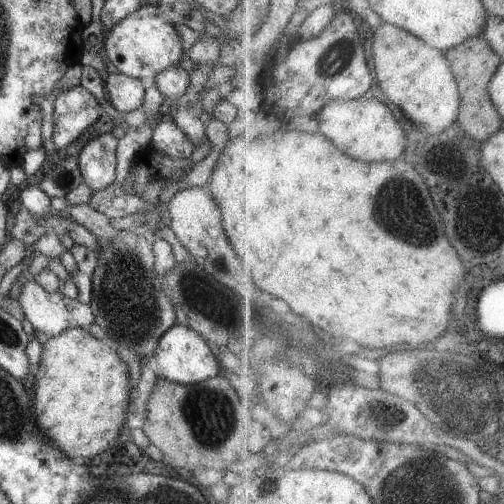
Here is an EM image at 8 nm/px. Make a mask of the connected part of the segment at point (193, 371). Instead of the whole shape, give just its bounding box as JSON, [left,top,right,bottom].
[154,322,223,385]

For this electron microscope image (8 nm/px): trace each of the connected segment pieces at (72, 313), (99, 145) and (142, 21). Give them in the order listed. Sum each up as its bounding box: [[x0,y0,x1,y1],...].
[[17,280,94,337],[77,133,116,191],[100,5,187,87]]

